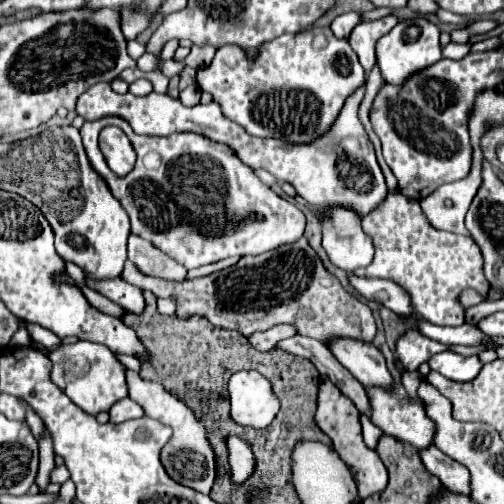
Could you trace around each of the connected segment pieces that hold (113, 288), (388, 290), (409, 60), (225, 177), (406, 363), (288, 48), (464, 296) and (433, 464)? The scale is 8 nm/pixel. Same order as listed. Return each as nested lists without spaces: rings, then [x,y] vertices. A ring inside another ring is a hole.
[[[86,276],[86,286],[100,292],[102,296],[110,298],[118,306],[122,306],[128,312],[142,312],[144,310],[144,296],[142,290],[124,282],[122,278],[106,278],[106,280],[94,280]]]
[[[350,274],[350,282],[364,298],[384,304],[398,316],[416,316],[418,314],[410,302],[410,294],[396,282],[380,280],[380,278],[358,278],[352,274]]]
[[[426,18],[402,20],[396,28],[392,28],[392,32],[388,32],[388,36],[382,36],[382,40],[376,44],[376,62],[378,62],[384,82],[400,86],[416,72],[436,64],[442,58],[438,36],[440,36],[440,32],[438,32],[436,24],[432,24]]]
[[[116,116],[84,122],[80,134],[92,168],[106,184],[110,180],[112,194],[128,212],[132,232],[150,240],[186,268],[198,268],[228,256],[264,254],[296,242],[304,232],[304,214],[264,186],[248,166],[240,164],[238,156],[226,144],[192,132],[166,138],[138,136],[126,120]],[[110,124],[124,130],[138,154],[134,170],[124,178],[110,172],[98,148],[98,134]]]
[[[406,330],[396,340],[396,356],[406,370],[418,370],[422,362],[430,360],[430,356],[434,356],[436,352],[444,352],[444,350],[448,350],[446,344],[434,342],[424,334],[420,334],[418,330]]]
[[[312,28],[308,32],[298,32],[298,34],[284,34],[272,42],[266,42],[260,46],[258,54],[254,58],[248,58],[248,54],[244,52],[244,48],[236,46],[236,44],[226,44],[222,48],[218,48],[212,64],[204,70],[198,72],[198,84],[204,92],[210,92],[214,96],[214,102],[220,102],[222,106],[222,112],[224,116],[228,116],[230,120],[234,120],[236,124],[244,126],[246,132],[250,132],[252,136],[262,136],[262,138],[282,138],[282,140],[288,140],[288,142],[294,142],[294,144],[300,144],[300,142],[312,142],[316,136],[320,136],[320,132],[326,132],[330,126],[332,126],[332,120],[336,120],[340,108],[344,106],[344,100],[364,82],[364,68],[360,66],[358,62],[358,56],[356,52],[350,48],[348,40],[340,40],[332,34],[330,28]]]
[[[464,290],[464,292],[460,294],[460,304],[462,304],[464,308],[476,306],[476,304],[480,304],[480,302],[484,302],[484,300],[486,300],[486,298],[482,298],[482,294],[476,292],[476,290]]]
[[[434,444],[422,448],[420,452],[422,464],[432,472],[448,490],[468,494],[468,470],[462,464],[456,464],[450,456],[444,456]]]

